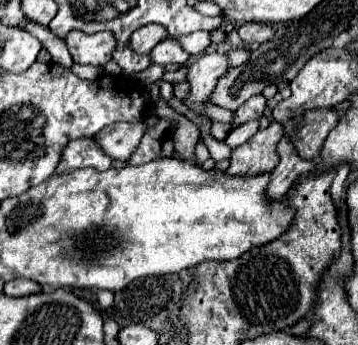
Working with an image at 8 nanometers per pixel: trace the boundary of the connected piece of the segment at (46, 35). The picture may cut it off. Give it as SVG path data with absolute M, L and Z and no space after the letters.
M35 22L21 24L19 28L21 28L21 30L27 30L27 32L33 34L35 38L39 38L39 42L43 44L43 48L51 54L51 62L53 62L53 64L59 64L59 66L65 66L65 68L69 68L69 66L73 64L73 58L71 58L71 54L69 54L69 50L67 50L65 40L55 38L49 28L39 26L39 24L35 24Z

